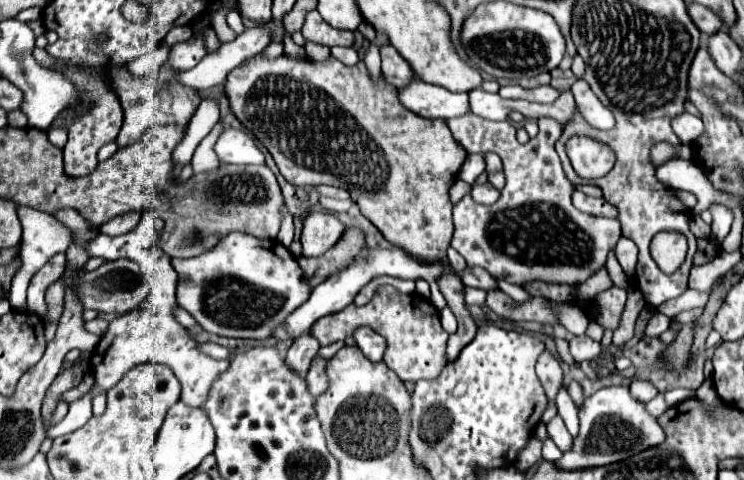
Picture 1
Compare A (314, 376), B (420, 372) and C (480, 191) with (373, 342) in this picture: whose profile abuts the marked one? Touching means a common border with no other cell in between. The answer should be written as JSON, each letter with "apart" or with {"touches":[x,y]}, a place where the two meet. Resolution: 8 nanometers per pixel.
{"A":"apart","B":{"touches":[377,333]},"C":"apart"}

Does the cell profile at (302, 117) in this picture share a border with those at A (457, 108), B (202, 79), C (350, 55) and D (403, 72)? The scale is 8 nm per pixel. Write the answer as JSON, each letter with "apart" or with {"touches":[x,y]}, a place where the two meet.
{"A":{"touches":[414,111]},"B":{"touches":[240,64]},"C":{"touches":[343,63]},"D":{"touches":[388,83]}}

